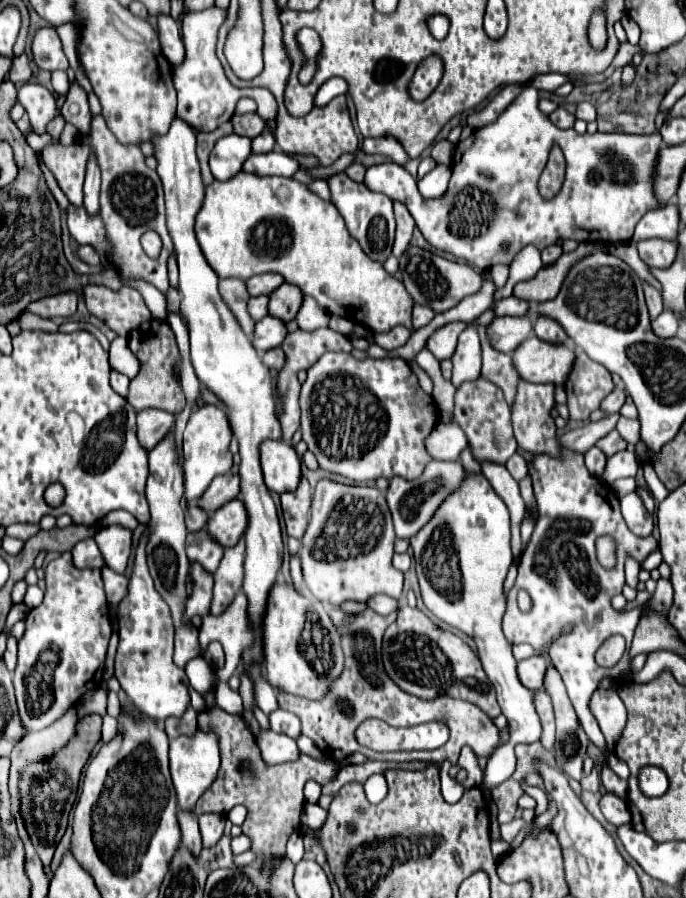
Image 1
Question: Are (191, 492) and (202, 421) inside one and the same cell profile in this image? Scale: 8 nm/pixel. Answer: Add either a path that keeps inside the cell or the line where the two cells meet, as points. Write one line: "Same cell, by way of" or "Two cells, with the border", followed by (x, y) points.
Same cell, by way of (202, 477)

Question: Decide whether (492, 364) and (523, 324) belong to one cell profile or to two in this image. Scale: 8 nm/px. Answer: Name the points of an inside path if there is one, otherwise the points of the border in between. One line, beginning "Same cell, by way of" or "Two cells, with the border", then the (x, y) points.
Two cells, with the border (486, 327), (487, 339), (489, 340), (490, 346), (492, 348), (495, 348), (497, 351), (500, 351), (501, 353), (512, 355)

